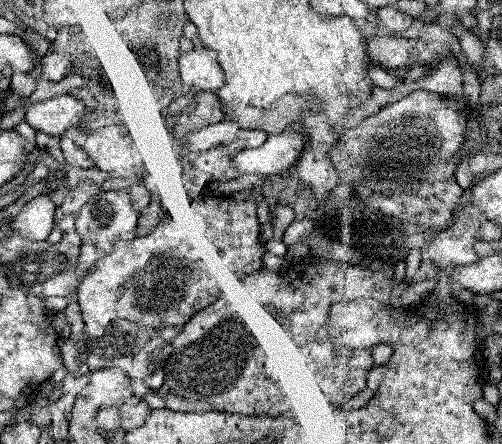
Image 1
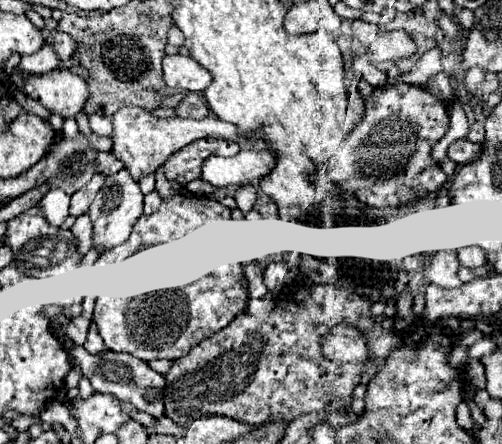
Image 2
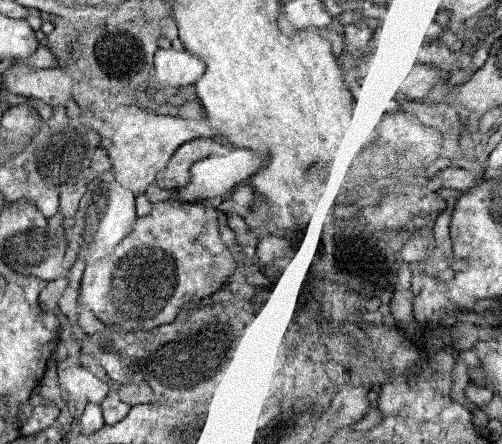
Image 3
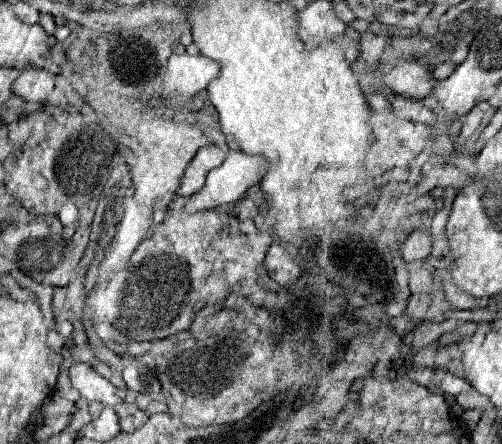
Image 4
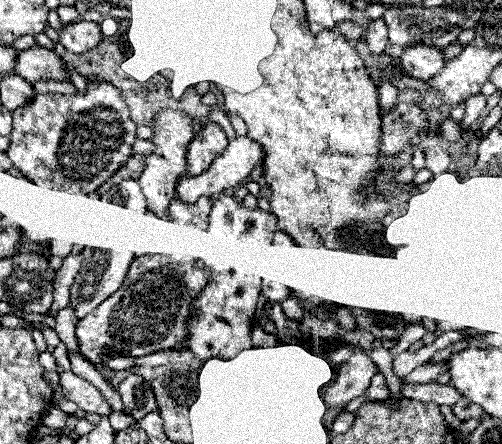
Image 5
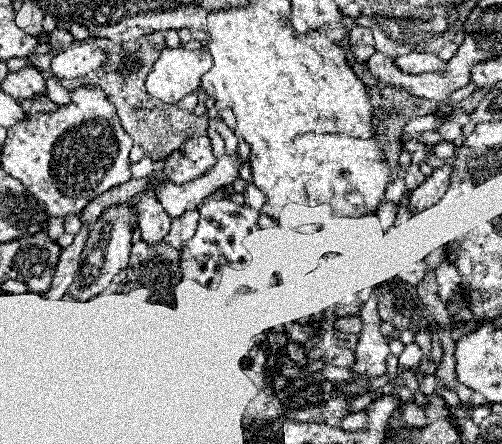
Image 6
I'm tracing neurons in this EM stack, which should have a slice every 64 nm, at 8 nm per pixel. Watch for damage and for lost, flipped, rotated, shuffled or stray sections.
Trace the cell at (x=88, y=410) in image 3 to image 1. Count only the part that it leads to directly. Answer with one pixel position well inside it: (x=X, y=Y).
(x=109, y=419)

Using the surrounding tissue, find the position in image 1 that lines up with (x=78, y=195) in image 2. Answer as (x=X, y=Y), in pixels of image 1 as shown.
(x=61, y=211)

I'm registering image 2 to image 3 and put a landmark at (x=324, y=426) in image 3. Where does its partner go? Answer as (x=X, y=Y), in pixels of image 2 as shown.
(x=313, y=421)

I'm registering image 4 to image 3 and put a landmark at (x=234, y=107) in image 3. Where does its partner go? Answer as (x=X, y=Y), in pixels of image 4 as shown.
(x=247, y=112)

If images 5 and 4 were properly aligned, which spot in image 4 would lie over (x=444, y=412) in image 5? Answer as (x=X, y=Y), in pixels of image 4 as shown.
(x=448, y=400)

